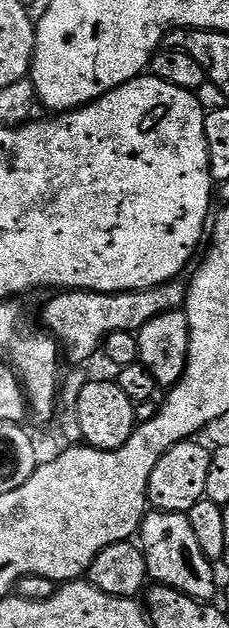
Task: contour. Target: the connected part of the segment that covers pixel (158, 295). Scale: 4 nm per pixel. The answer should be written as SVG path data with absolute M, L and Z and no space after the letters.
M174 281L164 283L162 287L148 287L146 291L120 291L119 293L99 293L98 291L61 291L41 311L44 330L48 331L57 340L64 358L73 365L88 364L93 354L100 352L105 346L105 339L111 333L124 331L139 332L151 317L162 315L168 311L176 311L185 306L185 293L187 287L184 282Z

